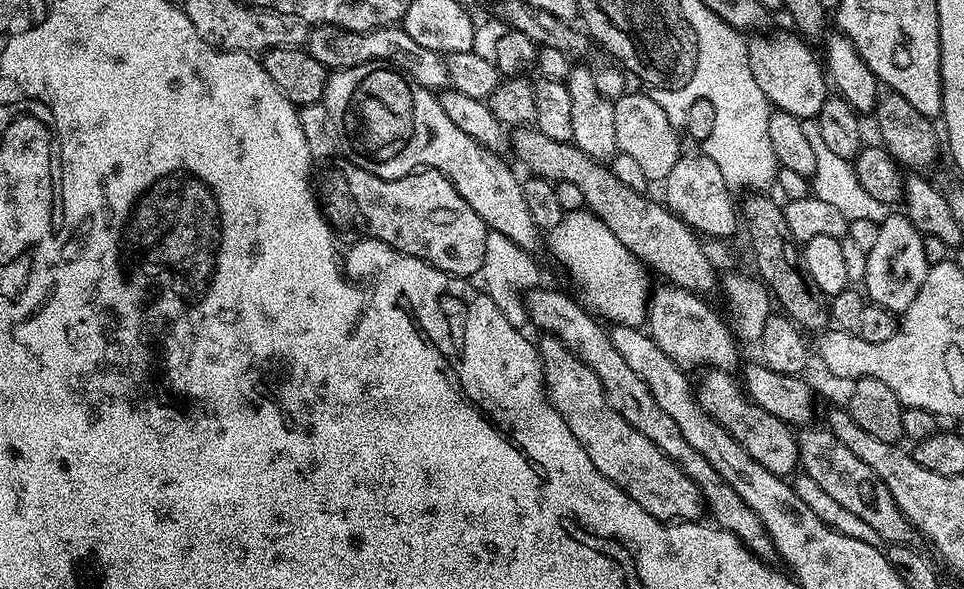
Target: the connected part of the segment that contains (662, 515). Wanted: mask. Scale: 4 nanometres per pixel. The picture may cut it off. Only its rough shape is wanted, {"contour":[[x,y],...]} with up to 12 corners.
{"contour":[[558,336],[538,340],[548,400],[590,462],[665,522],[700,487],[613,410]]}

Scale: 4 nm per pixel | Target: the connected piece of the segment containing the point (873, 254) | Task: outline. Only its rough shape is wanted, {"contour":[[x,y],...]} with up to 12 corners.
{"contour":[[907,215],[879,223],[862,288],[903,314],[930,266]]}

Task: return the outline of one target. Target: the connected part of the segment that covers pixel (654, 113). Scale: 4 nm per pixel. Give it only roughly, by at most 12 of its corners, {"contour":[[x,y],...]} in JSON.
{"contour":[[654,97],[614,100],[617,149],[649,182],[682,155],[676,128]]}

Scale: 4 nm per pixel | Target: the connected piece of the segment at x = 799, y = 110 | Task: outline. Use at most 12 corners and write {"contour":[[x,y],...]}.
{"contour":[[749,39],[773,109],[816,117],[830,95],[803,39]]}

